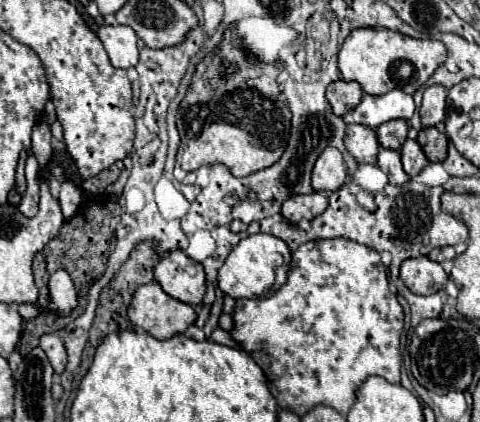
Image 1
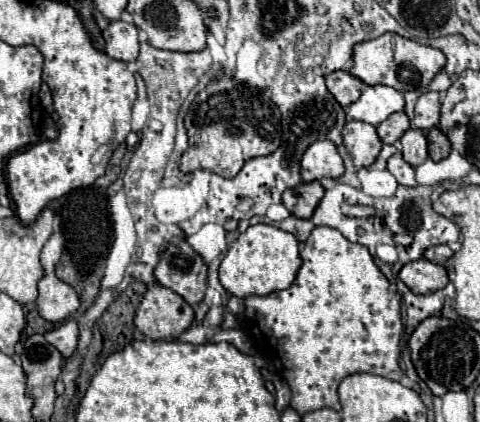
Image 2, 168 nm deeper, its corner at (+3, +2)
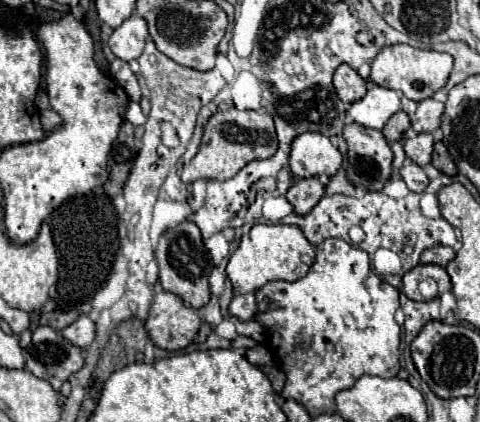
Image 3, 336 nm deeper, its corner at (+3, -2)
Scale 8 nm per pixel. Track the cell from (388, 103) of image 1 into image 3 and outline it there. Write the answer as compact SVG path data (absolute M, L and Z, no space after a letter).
M373 86L367 90L367 94L349 106L347 114L351 116L353 122L381 130L387 120L401 110L401 96L395 90L383 88L383 86Z

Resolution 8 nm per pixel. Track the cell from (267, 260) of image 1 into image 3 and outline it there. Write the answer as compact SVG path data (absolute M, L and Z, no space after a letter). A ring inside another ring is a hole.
M255 224L249 230L249 234L241 238L239 248L231 254L227 262L227 276L231 280L233 292L249 294L249 292L257 292L271 280L285 280L285 282L299 280L303 274L307 274L313 260L315 260L313 246L307 242L307 238L297 226ZM301 256L307 256L307 264L301 262Z

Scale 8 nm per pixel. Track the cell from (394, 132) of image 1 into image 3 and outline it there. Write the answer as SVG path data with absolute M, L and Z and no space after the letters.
M397 112L397 114L385 124L385 128L383 128L381 132L383 132L385 140L389 140L389 144L393 144L393 142L405 138L405 132L409 130L409 126L411 126L411 124L409 124L409 116L407 116L405 112Z

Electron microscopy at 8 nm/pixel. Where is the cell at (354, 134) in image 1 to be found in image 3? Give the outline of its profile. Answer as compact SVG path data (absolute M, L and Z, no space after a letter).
M347 124L343 138L349 148L347 176L355 186L381 190L391 176L393 152L381 132L361 128L361 124Z

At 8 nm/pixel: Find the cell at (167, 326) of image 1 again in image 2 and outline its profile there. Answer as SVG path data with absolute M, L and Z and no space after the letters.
M153 284L135 314L135 326L151 340L177 340L191 324L193 308L173 290Z

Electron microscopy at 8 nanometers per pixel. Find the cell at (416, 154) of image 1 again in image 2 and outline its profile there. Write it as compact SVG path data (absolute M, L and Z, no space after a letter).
M407 130L403 134L401 142L401 154L405 158L405 162L409 162L413 168L417 168L419 164L423 164L429 154L427 154L427 136L421 130Z

